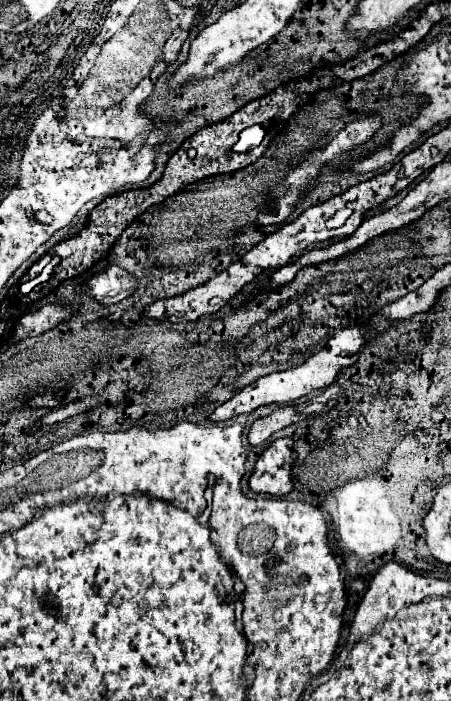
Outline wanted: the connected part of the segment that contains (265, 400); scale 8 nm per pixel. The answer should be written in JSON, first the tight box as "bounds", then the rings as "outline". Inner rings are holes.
{"bounds":[207,327,365,423],"outline":[[[347,327],[347,329],[339,331],[335,337],[329,339],[327,349],[323,349],[323,351],[319,351],[317,355],[309,357],[303,365],[299,365],[299,367],[295,367],[295,369],[287,369],[287,371],[269,373],[269,375],[265,375],[265,377],[259,377],[255,383],[243,387],[243,389],[237,391],[229,401],[225,401],[223,405],[219,405],[211,415],[207,415],[207,419],[209,419],[209,421],[215,421],[215,423],[217,423],[217,421],[227,421],[227,419],[231,419],[231,417],[235,417],[235,415],[251,413],[253,409],[257,409],[257,407],[261,407],[261,405],[269,405],[269,403],[279,403],[279,405],[283,405],[283,403],[293,403],[293,401],[297,401],[299,397],[311,393],[313,389],[327,387],[327,385],[331,385],[331,383],[335,381],[335,377],[337,377],[337,373],[339,373],[341,367],[347,367],[347,365],[353,363],[351,357],[343,357],[341,353],[343,353],[343,351],[359,351],[363,345],[365,345],[365,339],[363,339],[359,327]]]}

